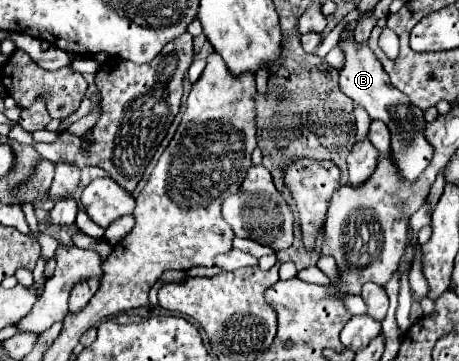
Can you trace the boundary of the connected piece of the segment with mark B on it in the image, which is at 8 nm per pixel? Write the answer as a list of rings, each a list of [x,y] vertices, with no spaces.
[[[343,30],[339,42],[341,42],[341,48],[345,50],[345,66],[339,72],[341,90],[355,104],[359,104],[369,114],[371,120],[383,120],[387,124],[387,128],[391,132],[391,154],[389,154],[389,158],[397,166],[399,174],[405,180],[415,182],[433,158],[433,146],[429,146],[429,140],[425,138],[427,122],[423,118],[423,110],[413,106],[401,90],[391,86],[389,76],[385,74],[381,62],[377,62],[375,54],[367,46],[357,46],[353,42],[353,34],[347,34]]]

